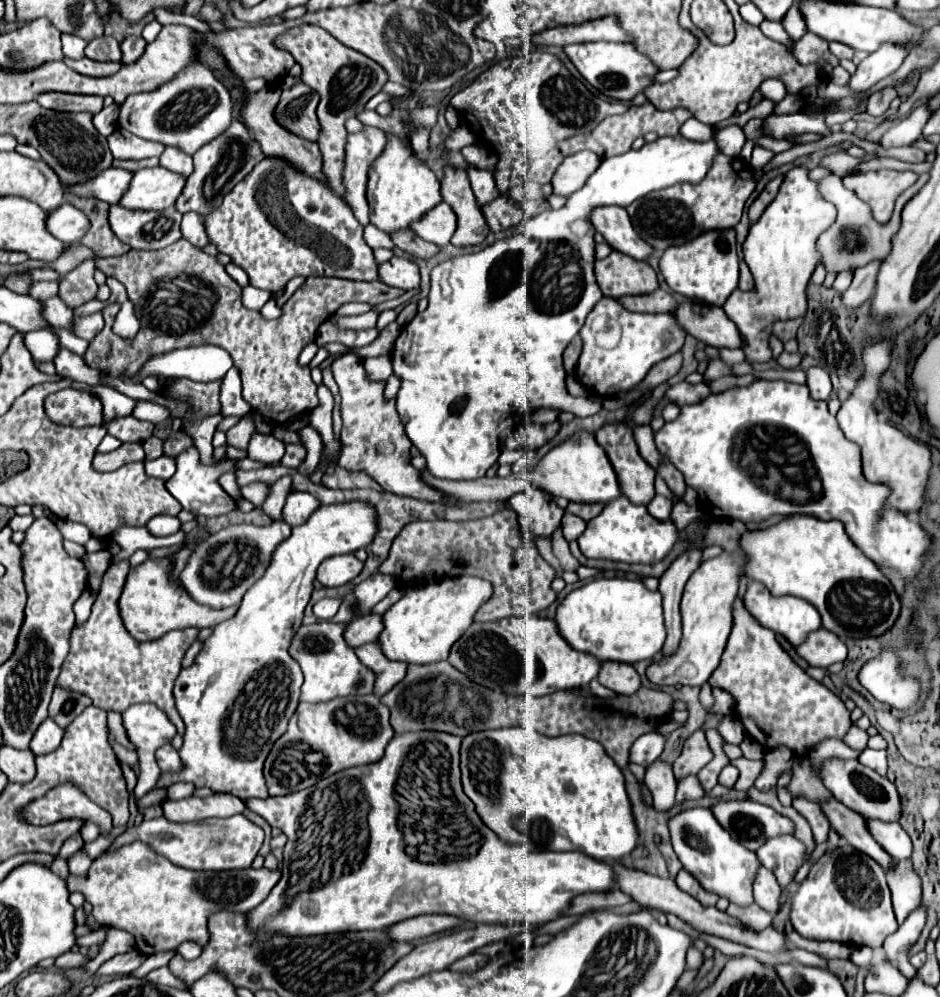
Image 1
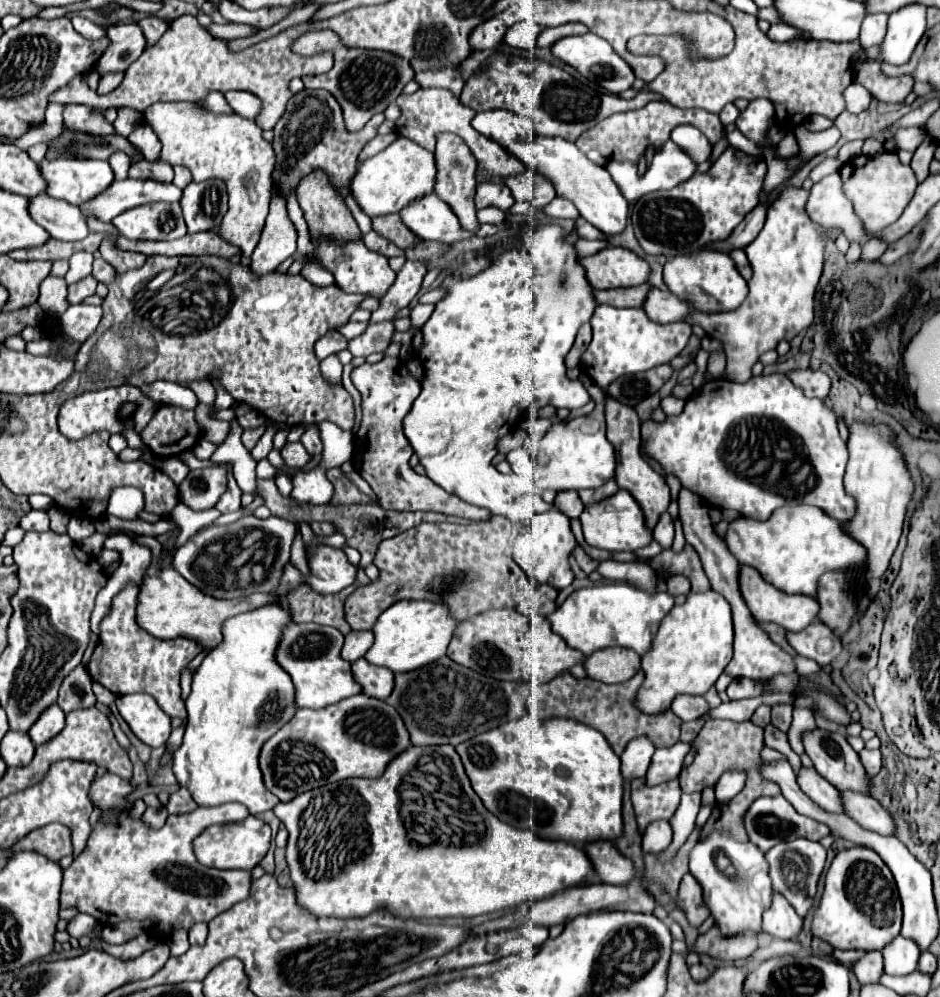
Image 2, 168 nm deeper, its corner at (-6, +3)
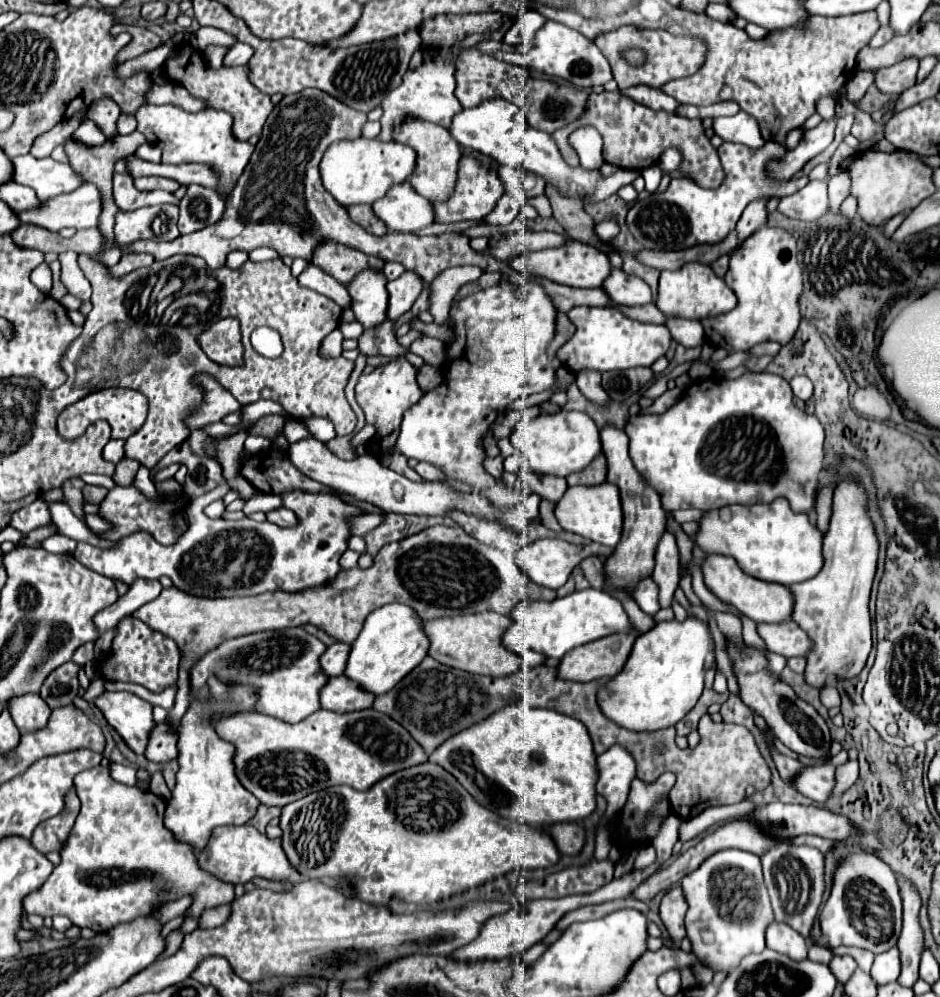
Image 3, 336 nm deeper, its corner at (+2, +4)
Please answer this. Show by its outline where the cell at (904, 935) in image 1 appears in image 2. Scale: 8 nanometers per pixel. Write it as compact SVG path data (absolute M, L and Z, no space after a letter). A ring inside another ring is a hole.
M899 935L881 953L883 953L883 965L887 975L909 975L917 969L919 947L911 939Z

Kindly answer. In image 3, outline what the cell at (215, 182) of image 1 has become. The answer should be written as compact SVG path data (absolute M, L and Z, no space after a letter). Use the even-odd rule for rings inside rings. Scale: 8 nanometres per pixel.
M189 184L185 196L179 200L179 232L191 234L219 222L225 214L225 202L215 190Z

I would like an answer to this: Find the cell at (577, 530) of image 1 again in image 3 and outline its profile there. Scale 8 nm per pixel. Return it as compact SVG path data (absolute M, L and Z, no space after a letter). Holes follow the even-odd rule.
M527 472L523 478L529 482L533 492L537 492L541 498L545 498L553 504L557 504L563 498L563 494L567 492L567 480L563 480L563 478L535 476L533 472Z

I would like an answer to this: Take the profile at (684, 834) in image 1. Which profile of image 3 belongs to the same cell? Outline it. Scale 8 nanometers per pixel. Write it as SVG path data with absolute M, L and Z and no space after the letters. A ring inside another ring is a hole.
M727 848L709 856L697 870L681 880L689 904L685 926L693 952L713 970L733 970L747 954L765 950L765 928L773 920L759 856Z

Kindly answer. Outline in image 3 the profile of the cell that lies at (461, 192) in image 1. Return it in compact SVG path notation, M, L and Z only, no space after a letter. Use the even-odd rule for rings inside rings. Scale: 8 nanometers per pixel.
M409 120L403 124L403 128L399 128L399 132L395 132L395 142L407 144L417 152L417 168L409 180L415 192L431 202L449 200L455 190L455 178L461 160L461 148L455 144L455 138L449 134L449 130L425 120Z

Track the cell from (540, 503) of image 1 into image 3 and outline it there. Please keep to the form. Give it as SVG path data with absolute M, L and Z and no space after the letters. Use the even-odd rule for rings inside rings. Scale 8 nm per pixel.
M535 540L531 544L527 544L525 548L521 548L517 552L517 566L523 570L523 574L539 584L539 586L545 586L545 588L551 588L551 590L557 590L559 586L563 586L571 574L571 570L589 554L597 554L597 556L605 556L608 558L612 555L614 549L606 546L599 546L599 544L593 544L591 546L573 546L573 544L567 544L563 540Z

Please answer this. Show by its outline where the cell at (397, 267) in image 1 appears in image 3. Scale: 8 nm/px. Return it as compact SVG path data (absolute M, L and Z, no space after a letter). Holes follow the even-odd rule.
M405 270L403 276L387 282L387 292L389 292L387 318L397 320L401 314L405 314L413 306L421 290L423 290L423 280L413 270Z

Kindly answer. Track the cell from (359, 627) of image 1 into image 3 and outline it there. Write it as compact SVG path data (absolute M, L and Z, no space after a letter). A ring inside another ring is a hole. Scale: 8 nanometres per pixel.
M335 642L333 646L329 646L319 660L323 672L327 672L327 676L343 674L349 652L351 652L351 644L345 644L345 642Z

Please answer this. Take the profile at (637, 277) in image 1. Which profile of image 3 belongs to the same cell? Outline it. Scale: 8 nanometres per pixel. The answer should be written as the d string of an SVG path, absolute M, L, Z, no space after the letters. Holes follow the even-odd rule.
M569 240L569 244L561 248L549 248L549 250L539 250L539 252L525 252L517 258L511 260L511 266L519 272L529 272L535 276L543 276L547 280L555 280L559 284L571 284L571 286L581 286L581 288L599 288L603 286L605 278L611 274L613 266L605 252L601 252L595 246Z

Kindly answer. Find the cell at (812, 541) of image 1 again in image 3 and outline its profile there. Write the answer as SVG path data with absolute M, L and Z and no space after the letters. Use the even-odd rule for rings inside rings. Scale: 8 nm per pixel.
M779 498L759 508L735 506L729 510L731 520L727 522L719 518L719 510L711 510L701 518L695 540L707 554L731 556L749 576L783 586L793 586L801 578L813 578L823 568L823 532L807 516L793 512L787 500Z

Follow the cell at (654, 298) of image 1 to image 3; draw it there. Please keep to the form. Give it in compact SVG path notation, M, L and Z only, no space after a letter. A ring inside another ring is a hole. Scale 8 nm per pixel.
M543 280L543 286L547 288L547 294L551 296L551 300L555 300L555 306L563 312L569 312L571 308L577 308L577 306L603 308L611 302L603 288L593 288L593 290L573 288L573 286L557 284L557 282L551 282L551 280Z

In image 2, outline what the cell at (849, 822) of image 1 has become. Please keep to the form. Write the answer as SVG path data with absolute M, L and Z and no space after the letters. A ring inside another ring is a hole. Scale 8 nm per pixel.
M801 767L797 773L797 781L799 781L799 787L803 789L803 793L811 801L815 801L821 809L833 811L833 813L843 813L839 791L827 779L823 779L813 767Z

